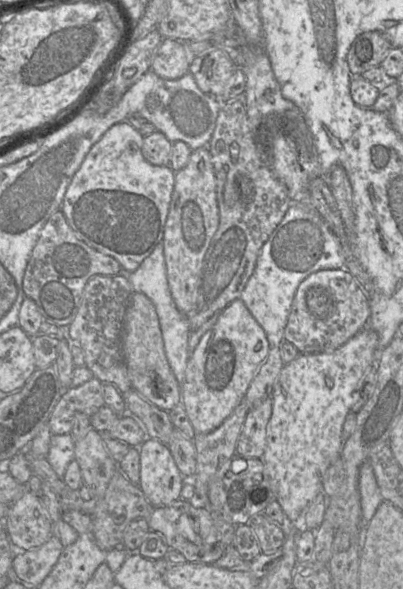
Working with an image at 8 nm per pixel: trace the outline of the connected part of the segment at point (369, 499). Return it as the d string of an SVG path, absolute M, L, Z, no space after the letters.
M364 462L359 471L359 492L361 502L361 528L366 527L379 505L383 502L380 489L373 472L371 464Z

